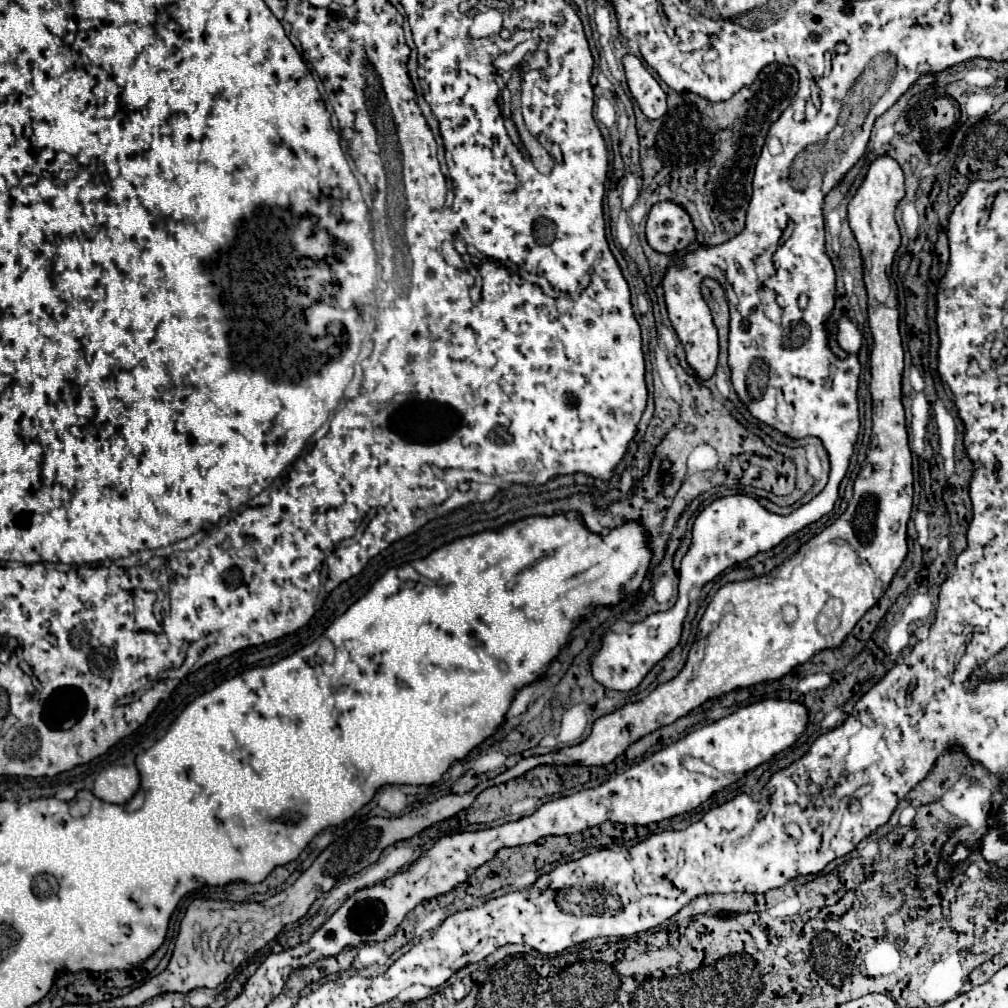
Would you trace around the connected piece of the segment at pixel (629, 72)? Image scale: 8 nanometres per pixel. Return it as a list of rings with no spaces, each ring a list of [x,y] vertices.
[[[628,54],[622,58],[624,70],[626,70],[626,82],[628,88],[638,102],[642,114],[650,120],[662,118],[666,114],[666,94],[660,88],[660,84],[654,80],[654,76],[644,68],[640,58]]]

